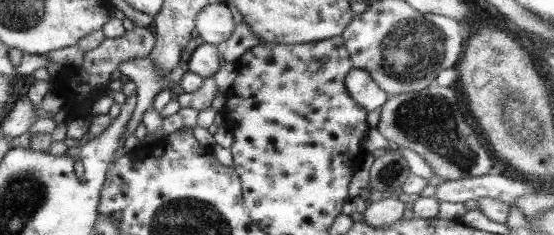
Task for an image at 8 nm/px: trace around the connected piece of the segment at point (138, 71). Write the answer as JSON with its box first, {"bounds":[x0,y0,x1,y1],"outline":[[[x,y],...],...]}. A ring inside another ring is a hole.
{"bounds":[110,57,170,164],"outline":[[[148,57],[126,60],[117,65],[117,70],[119,70],[122,79],[129,79],[135,86],[136,105],[134,106],[131,118],[127,121],[125,132],[120,138],[120,147],[110,158],[110,164],[115,158],[124,153],[123,141],[125,137],[134,132],[135,127],[141,121],[141,115],[152,102],[153,97],[161,91],[163,86],[165,87],[170,84],[167,76],[162,76],[162,74],[156,72],[151,59]]]}

